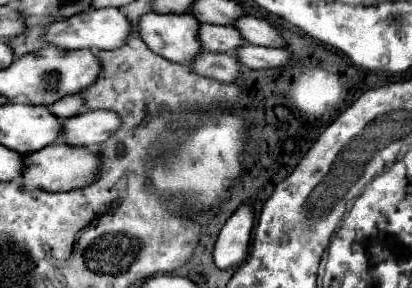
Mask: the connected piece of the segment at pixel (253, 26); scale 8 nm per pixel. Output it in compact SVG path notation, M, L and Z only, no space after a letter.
M242 16L236 22L236 28L244 36L246 42L256 44L256 46L266 46L266 48L286 48L286 40L282 34L270 26L270 22L254 16Z

